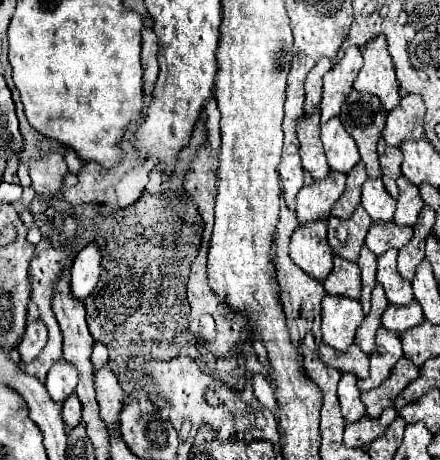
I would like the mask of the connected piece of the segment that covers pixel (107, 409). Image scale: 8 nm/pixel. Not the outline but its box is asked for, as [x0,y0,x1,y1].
[94,363,124,429]

